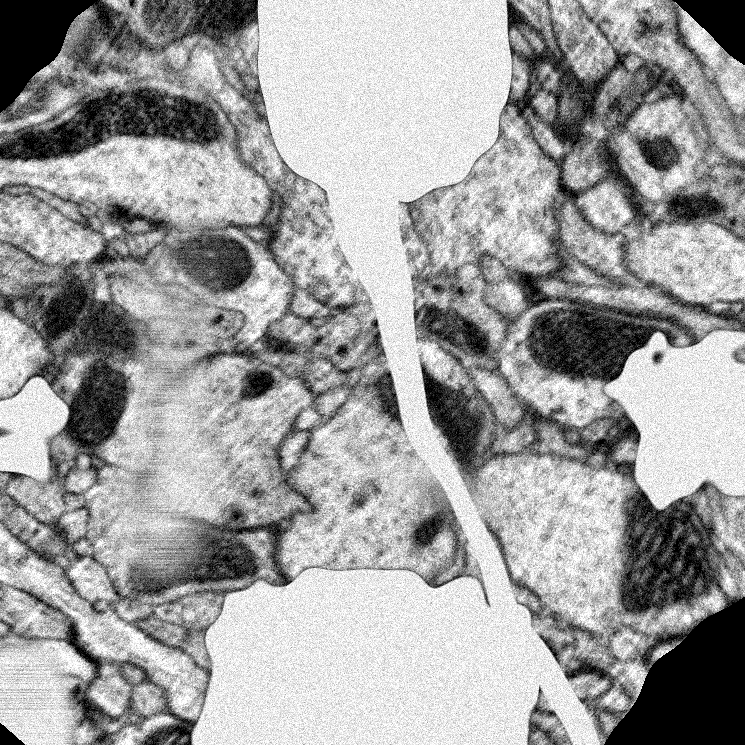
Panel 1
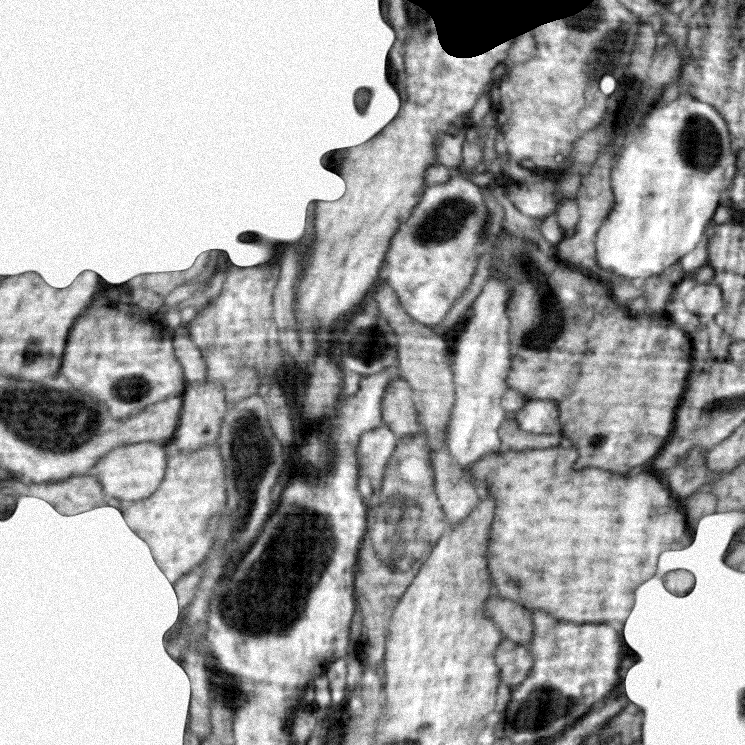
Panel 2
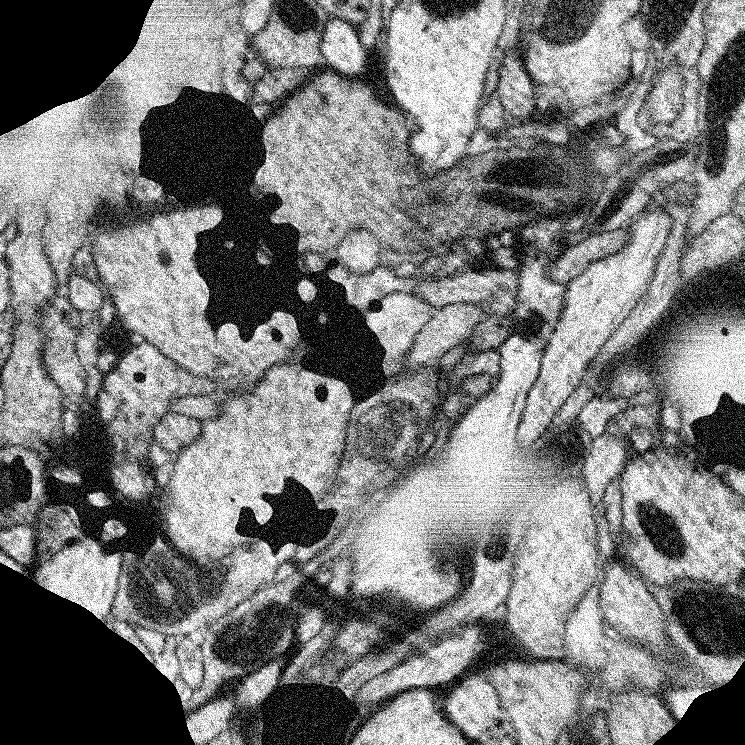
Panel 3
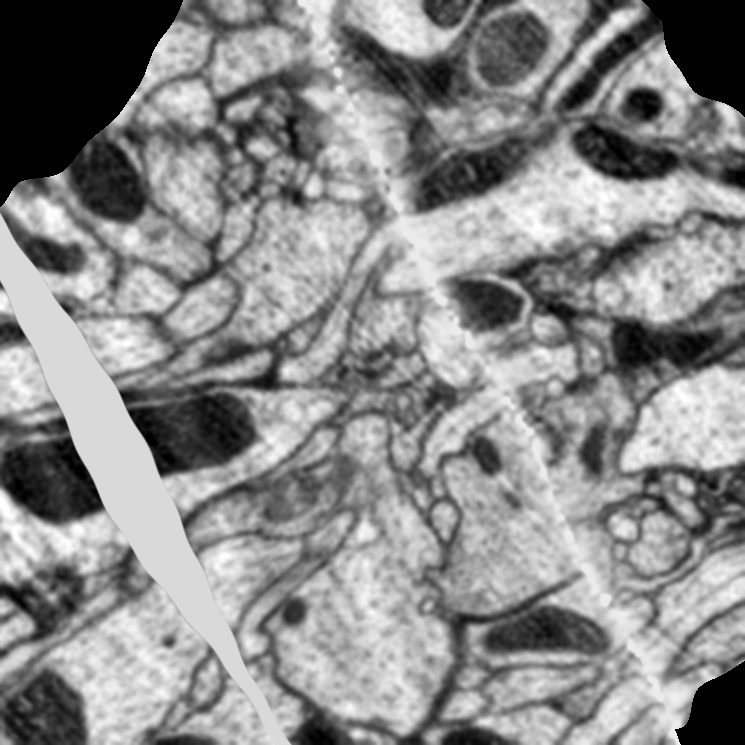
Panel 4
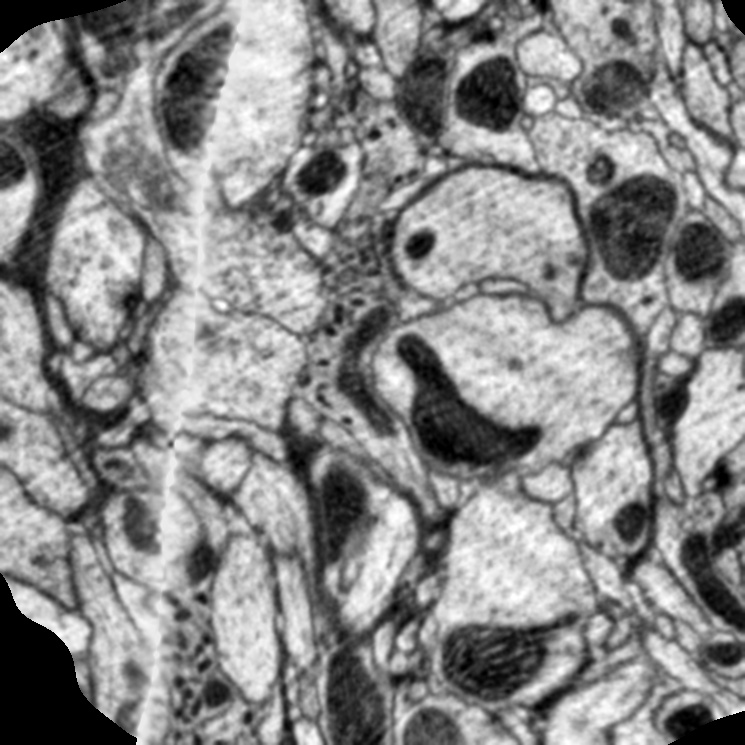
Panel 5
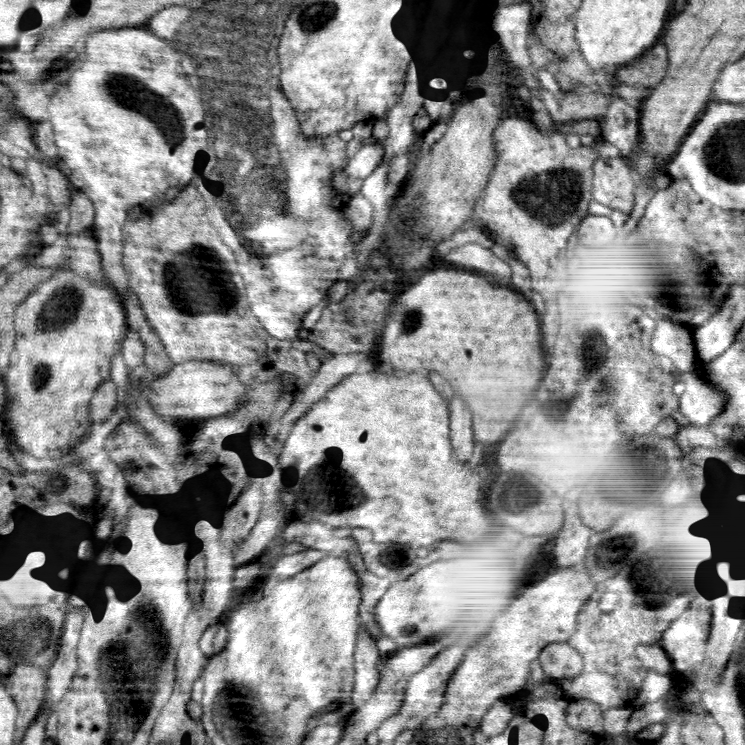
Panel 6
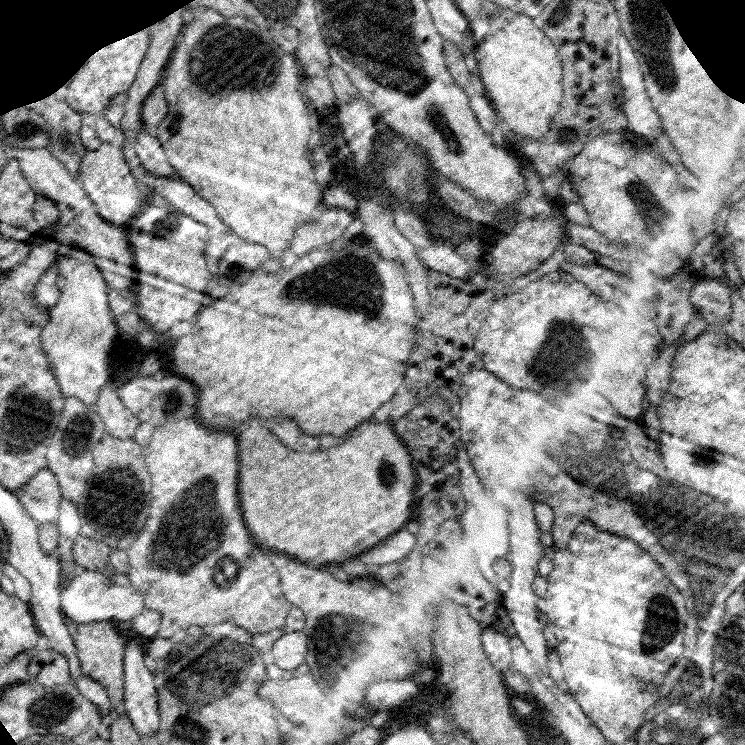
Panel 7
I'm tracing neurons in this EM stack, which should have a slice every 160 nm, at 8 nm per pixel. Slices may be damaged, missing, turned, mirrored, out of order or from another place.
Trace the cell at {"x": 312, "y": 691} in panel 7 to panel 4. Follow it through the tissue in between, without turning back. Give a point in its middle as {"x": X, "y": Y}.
{"x": 663, "y": 547}

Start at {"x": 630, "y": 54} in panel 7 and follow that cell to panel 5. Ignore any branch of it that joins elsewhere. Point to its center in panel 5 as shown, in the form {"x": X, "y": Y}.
{"x": 132, "y": 594}

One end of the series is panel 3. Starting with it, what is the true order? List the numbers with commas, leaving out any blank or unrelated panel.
3, 2, 4, 1, 5, 7, 6

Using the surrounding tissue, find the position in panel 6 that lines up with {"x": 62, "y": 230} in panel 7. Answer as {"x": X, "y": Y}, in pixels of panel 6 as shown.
{"x": 498, "y": 696}

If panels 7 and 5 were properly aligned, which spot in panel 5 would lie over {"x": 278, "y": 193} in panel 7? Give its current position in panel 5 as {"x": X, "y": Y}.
{"x": 483, "y": 550}

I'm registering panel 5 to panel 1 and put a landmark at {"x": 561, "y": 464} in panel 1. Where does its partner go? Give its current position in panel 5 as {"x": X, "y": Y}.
{"x": 459, "y": 540}

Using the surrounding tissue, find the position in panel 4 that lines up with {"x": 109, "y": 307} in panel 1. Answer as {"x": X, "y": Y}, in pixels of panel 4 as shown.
{"x": 593, "y": 368}

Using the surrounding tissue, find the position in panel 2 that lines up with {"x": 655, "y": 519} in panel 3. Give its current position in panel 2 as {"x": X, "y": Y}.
{"x": 139, "y": 383}

